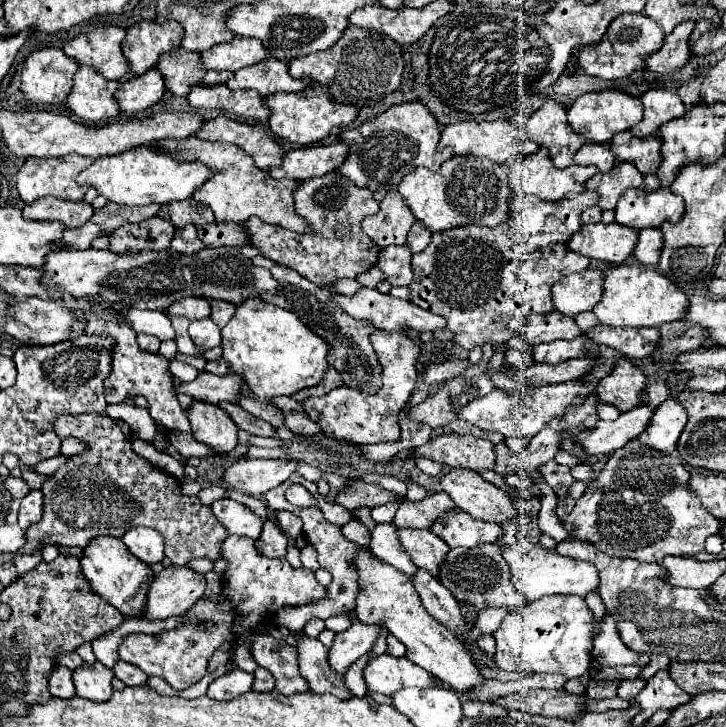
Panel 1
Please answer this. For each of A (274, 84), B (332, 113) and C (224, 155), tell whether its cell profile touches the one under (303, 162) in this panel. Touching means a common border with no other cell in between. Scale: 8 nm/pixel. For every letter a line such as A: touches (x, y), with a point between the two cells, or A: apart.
A: apart
B: touches (311, 144)
C: touches (282, 178)

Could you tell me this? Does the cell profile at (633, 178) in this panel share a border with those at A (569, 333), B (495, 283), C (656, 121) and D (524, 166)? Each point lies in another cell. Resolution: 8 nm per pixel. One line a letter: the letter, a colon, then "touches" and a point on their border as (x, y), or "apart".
A: apart
B: touches (598, 192)
C: apart
D: touches (588, 179)

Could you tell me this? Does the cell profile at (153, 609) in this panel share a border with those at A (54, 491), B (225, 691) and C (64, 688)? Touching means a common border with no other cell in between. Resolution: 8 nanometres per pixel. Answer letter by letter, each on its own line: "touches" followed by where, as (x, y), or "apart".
A: touches (180, 566)
B: apart
C: apart

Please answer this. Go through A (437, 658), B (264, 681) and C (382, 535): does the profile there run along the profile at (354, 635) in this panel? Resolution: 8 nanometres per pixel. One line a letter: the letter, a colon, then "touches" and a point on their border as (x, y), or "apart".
A: touches (370, 623)
B: apart
C: apart

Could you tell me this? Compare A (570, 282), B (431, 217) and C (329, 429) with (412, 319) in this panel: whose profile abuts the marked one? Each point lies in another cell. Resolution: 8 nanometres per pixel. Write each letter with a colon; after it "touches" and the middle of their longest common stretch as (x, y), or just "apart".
A: apart
B: apart
C: touches (389, 331)

